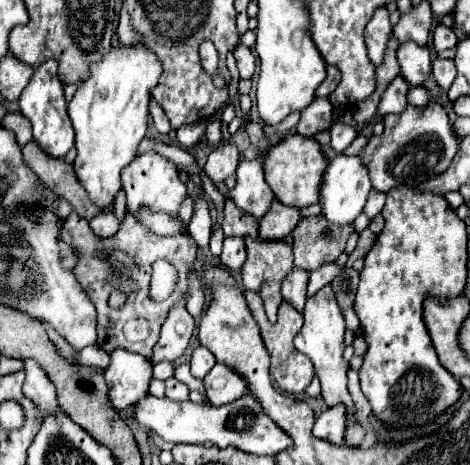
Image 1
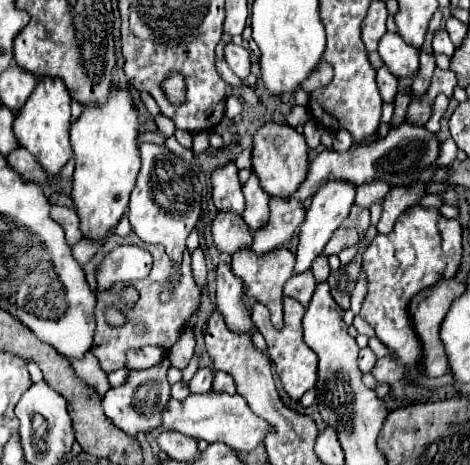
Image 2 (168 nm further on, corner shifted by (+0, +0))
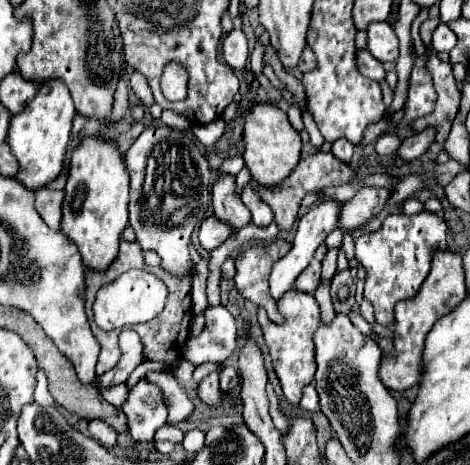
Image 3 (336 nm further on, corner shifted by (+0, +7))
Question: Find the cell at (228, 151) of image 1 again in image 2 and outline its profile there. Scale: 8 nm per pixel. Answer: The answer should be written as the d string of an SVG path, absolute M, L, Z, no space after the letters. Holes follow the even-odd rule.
M234 162L214 170L212 174L212 200L220 212L244 212L242 186L238 182L238 168Z

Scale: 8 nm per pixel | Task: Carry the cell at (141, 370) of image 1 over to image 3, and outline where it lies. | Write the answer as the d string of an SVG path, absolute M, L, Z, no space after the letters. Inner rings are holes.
M140 379L128 389L126 401L120 409L128 417L128 431L134 441L152 441L154 433L168 419L168 405L162 389L148 379Z

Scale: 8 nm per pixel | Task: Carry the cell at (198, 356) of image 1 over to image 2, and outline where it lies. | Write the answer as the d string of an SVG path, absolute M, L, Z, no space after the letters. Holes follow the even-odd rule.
M198 368L198 372L190 380L192 394L204 394L204 392L208 392L212 388L212 380L214 380L214 372L210 368Z

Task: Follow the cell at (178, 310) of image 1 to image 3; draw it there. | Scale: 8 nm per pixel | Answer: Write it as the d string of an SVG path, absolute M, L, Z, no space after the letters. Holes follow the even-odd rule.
M124 329L120 333L118 345L120 345L122 357L114 369L110 369L102 377L98 377L98 387L110 387L110 385L124 383L130 377L130 373L144 361L142 359L142 341L136 331Z

